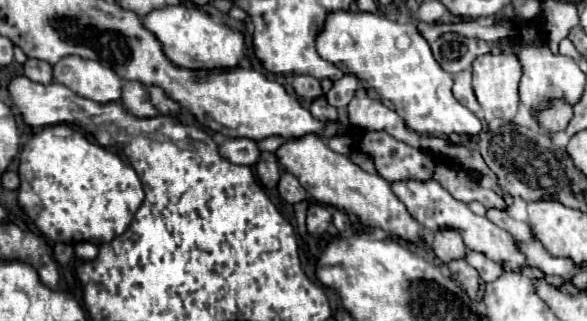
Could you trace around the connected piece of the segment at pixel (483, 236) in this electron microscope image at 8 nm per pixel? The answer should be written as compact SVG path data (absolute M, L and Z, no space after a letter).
M410 178L410 180L392 182L392 190L406 204L408 212L412 214L412 218L418 220L422 226L426 226L430 230L452 228L452 230L460 232L468 250L482 252L490 260L502 264L504 268L510 268L512 272L520 274L522 268L526 266L526 256L522 254L522 250L518 248L518 240L510 232L506 232L506 230L498 228L496 224L492 224L486 216L476 216L464 202L452 198L450 192L446 192L438 182L434 182L434 180L420 182L420 180L412 180Z

